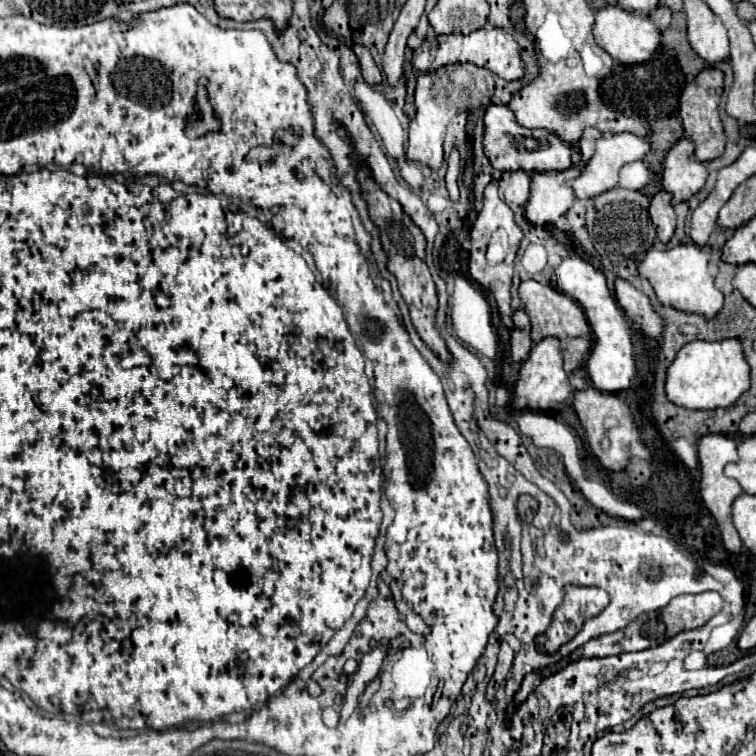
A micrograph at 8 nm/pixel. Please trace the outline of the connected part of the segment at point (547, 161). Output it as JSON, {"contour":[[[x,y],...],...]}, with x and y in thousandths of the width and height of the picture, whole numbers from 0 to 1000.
{"contour":[[[647,139],[642,149],[642,205],[660,226],[747,226],[758,218],[761,197],[739,179],[724,171],[697,171],[681,160],[679,147],[671,139]]]}

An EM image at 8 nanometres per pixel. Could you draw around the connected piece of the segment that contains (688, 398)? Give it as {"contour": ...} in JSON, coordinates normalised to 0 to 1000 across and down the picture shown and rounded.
{"contour":[[[978,448],[948,454],[917,451],[909,454],[882,488],[880,517],[885,530],[909,541],[948,541],[970,536],[993,512],[993,488],[983,470]]]}

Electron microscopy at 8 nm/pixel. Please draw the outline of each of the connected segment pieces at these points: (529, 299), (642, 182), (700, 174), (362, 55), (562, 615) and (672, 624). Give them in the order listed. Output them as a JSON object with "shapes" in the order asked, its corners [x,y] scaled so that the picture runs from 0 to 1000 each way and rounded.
{"shapes":[[[[705,369],[689,374],[687,390],[689,390],[689,398],[694,401],[694,411],[702,422],[702,448],[713,451],[721,446],[737,446],[742,451],[742,462],[745,462],[747,493],[766,488],[779,475],[779,464],[784,456],[782,433],[779,433],[779,425],[776,425],[769,403],[761,396],[755,396],[753,390],[747,390],[726,377],[716,377]]],[[[843,213],[843,216],[829,216],[824,224],[821,224],[821,231],[819,231],[819,247],[827,247],[827,250],[851,250],[858,239],[858,224],[851,213]]],[[[911,184],[896,187],[877,213],[877,250],[890,258],[890,271],[911,266],[935,239],[935,224],[917,210],[919,189]]],[[[467,60],[466,65],[470,67],[472,78],[475,78],[475,86],[478,86],[478,94],[480,94],[483,107],[485,107],[488,112],[501,112],[501,110],[504,110],[504,94],[501,94],[501,89],[496,86],[491,70],[488,70],[483,62],[478,62],[478,60]]],[[[750,776],[747,798],[734,808],[726,835],[710,843],[713,856],[737,861],[753,851],[782,816],[790,816],[806,800],[803,782],[792,776]]],[[[933,782],[925,787],[898,787],[882,803],[869,808],[869,816],[882,824],[882,843],[893,843],[901,835],[930,829],[956,803],[954,787]]]]}

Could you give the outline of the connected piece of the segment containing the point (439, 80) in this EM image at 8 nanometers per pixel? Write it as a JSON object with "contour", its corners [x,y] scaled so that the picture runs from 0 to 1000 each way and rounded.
{"contour":[[[591,86],[591,89],[583,89],[573,97],[565,97],[565,99],[554,99],[552,104],[552,118],[549,118],[549,142],[552,142],[552,152],[549,157],[541,163],[541,192],[538,192],[538,210],[541,213],[554,213],[554,216],[565,216],[570,224],[581,224],[586,218],[586,184],[589,184],[589,173],[591,173],[591,165],[594,160],[607,149],[607,147],[618,147],[618,144],[632,144],[638,140],[644,140],[649,136],[649,128],[646,127],[644,116],[655,115],[642,115],[642,104],[636,104],[636,94],[628,89],[628,86]]]}

